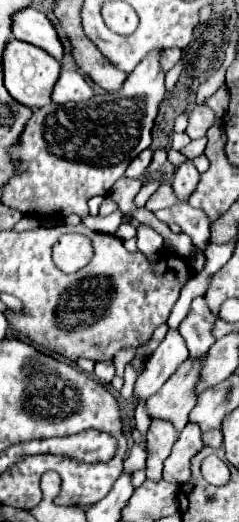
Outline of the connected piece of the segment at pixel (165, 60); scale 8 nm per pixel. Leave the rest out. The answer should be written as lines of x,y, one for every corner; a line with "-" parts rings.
164,49
164,51
160,51
160,67
162,67
162,71
164,73
170,71
180,61
180,57
182,57
180,49

